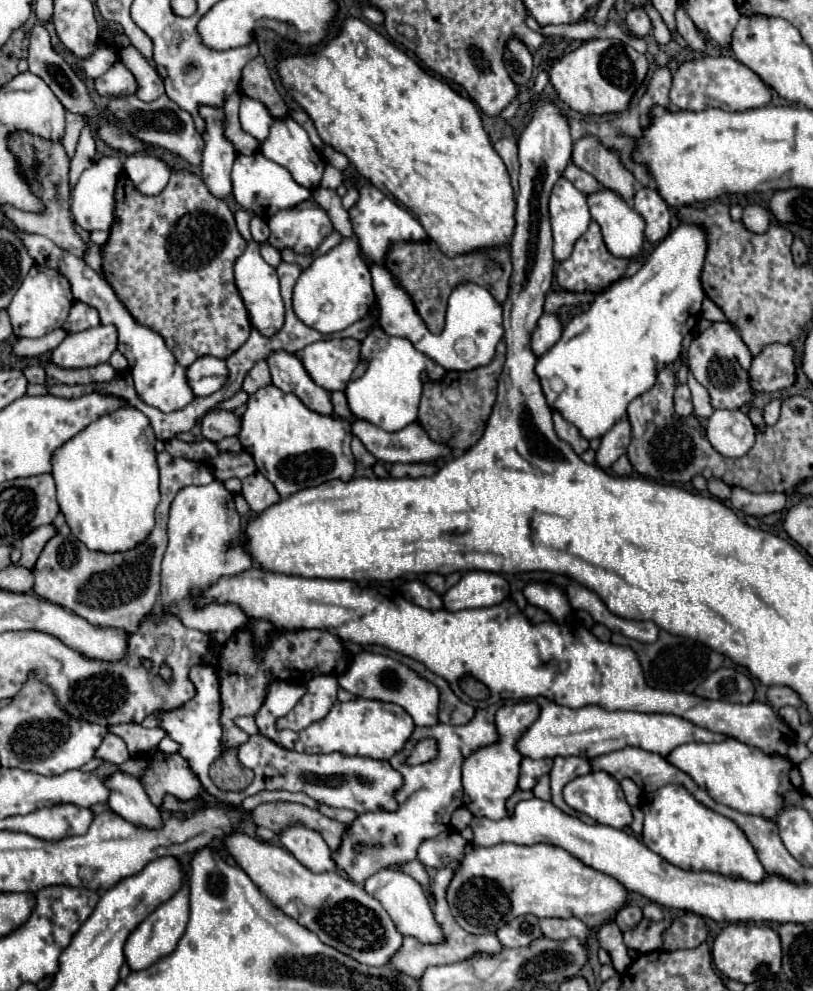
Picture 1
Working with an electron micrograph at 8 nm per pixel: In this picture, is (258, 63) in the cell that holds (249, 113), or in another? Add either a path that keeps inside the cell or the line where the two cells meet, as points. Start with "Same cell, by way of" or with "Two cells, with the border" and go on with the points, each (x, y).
Two cells, with the border (243, 94), (246, 97), (250, 97), (250, 99), (263, 103), (275, 120)

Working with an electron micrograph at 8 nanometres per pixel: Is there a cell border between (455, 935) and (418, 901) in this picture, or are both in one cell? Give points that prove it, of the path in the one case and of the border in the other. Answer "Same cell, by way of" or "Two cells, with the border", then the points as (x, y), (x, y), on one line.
Two cells, with the border (403, 936), (414, 937), (415, 940), (423, 944), (435, 945), (444, 943), (445, 933), (437, 918), (435, 918), (431, 895)

